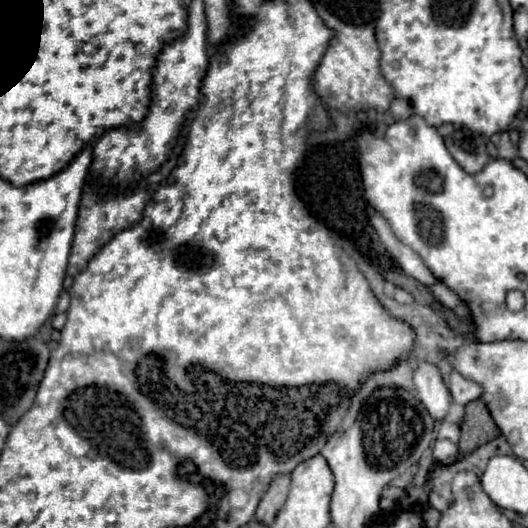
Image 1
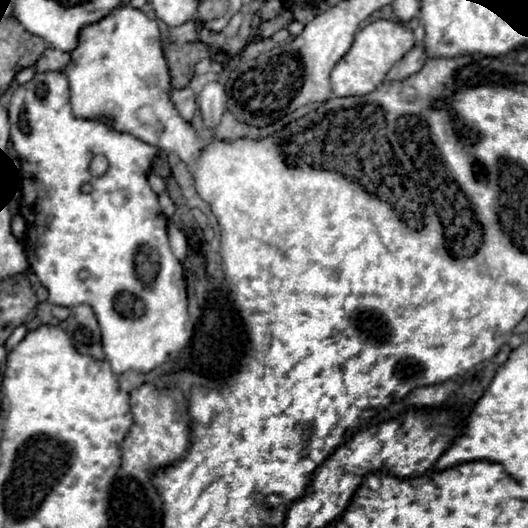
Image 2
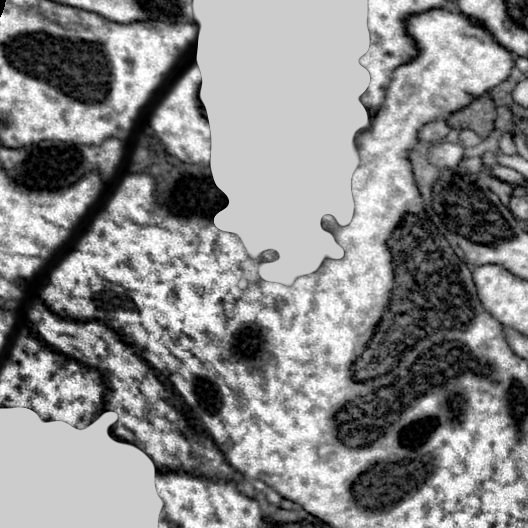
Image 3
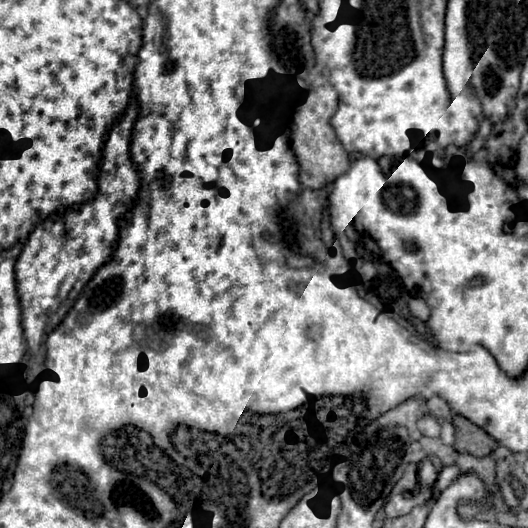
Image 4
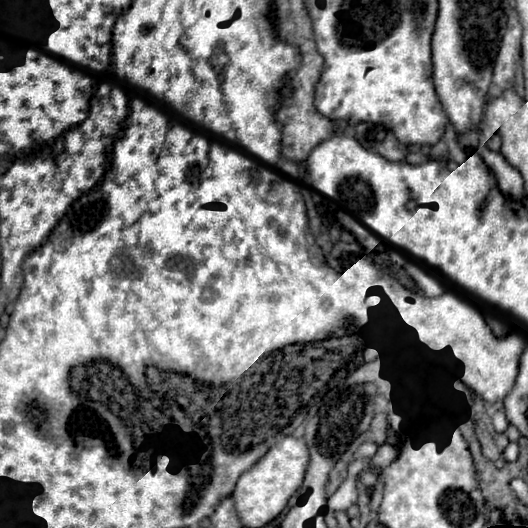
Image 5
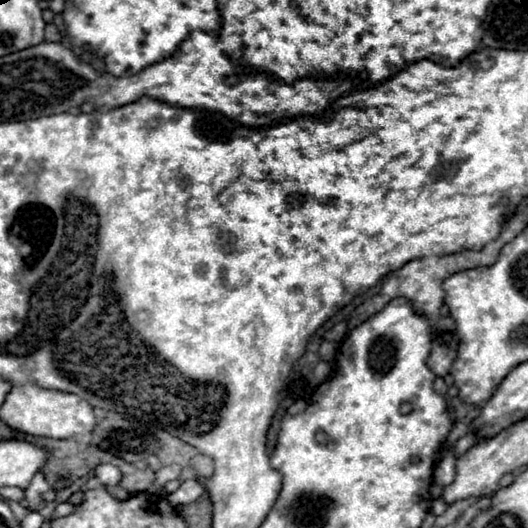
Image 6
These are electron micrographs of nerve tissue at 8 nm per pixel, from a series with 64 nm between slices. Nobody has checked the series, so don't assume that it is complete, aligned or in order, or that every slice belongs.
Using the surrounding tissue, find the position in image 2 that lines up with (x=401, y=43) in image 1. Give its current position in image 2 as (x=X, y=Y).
(x=102, y=447)

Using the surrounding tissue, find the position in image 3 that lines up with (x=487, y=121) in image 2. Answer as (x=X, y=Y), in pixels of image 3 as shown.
(x=473, y=428)

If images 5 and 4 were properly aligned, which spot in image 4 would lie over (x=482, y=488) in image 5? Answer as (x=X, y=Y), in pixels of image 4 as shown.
(x=518, y=527)

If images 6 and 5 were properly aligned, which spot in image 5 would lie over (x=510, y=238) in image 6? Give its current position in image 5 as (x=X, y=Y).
(x=313, y=32)

